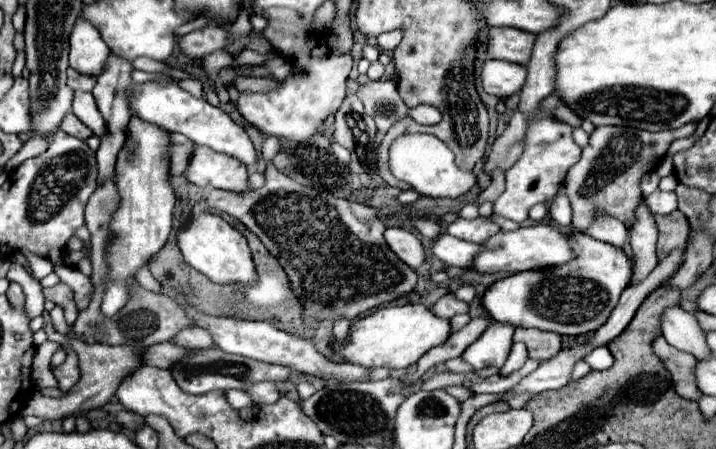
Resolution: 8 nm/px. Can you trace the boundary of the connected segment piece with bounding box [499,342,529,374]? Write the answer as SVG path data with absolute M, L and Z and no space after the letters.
M515 342L513 348L511 348L511 354L509 354L505 366L499 370L499 374L511 374L511 372L515 372L517 368L521 368L521 366L525 364L527 358L529 358L529 356L527 356L527 348L525 348L525 344Z

